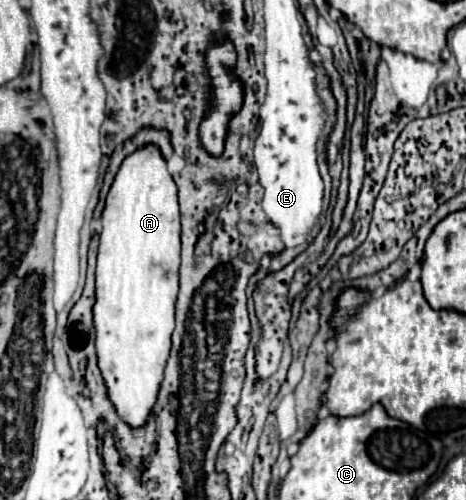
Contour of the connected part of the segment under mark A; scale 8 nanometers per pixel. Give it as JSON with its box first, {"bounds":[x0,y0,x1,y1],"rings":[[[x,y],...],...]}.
{"bounds":[92,145,180,429],"rings":[[[144,145],[126,155],[106,195],[102,211],[102,233],[96,257],[96,303],[92,307],[96,327],[96,357],[108,399],[118,417],[132,429],[144,427],[158,399],[164,367],[172,349],[174,307],[178,297],[180,267],[180,213],[176,183],[156,145]]]}

